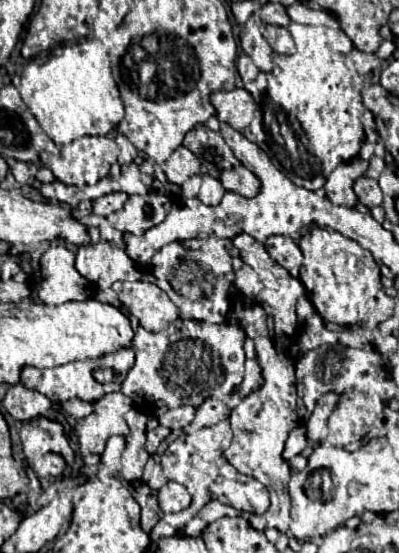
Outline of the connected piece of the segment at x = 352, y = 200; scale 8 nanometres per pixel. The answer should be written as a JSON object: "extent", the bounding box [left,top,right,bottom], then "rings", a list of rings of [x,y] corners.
{"extent":[323,158,367,206],"rings":[[[361,158],[349,160],[349,164],[339,164],[325,180],[323,192],[333,204],[343,204],[343,206],[355,206],[357,196],[353,192],[353,182],[355,178],[361,178],[367,170],[367,162]]]}

